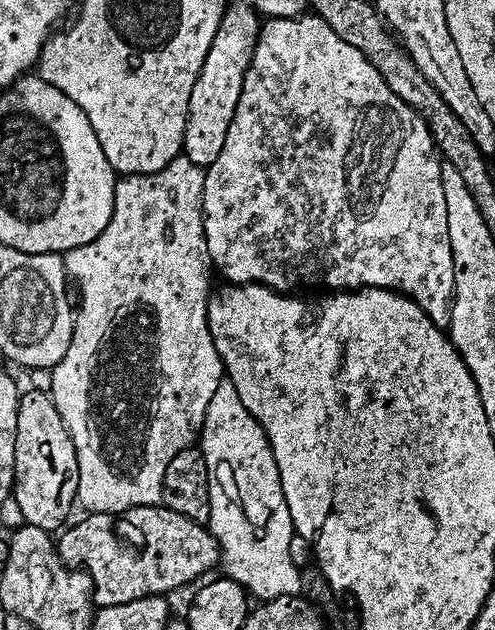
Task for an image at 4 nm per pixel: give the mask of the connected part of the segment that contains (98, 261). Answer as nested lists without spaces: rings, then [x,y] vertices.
[[[182,153],[178,158],[174,159],[168,165],[164,165],[164,169],[160,169],[156,173],[148,173],[147,175],[127,175],[119,178],[114,185],[114,212],[108,221],[108,225],[100,233],[100,237],[96,237],[91,243],[80,245],[76,249],[65,252],[64,262],[69,278],[78,282],[78,287],[82,290],[82,308],[79,306],[76,311],[74,321],[74,336],[70,342],[68,353],[60,362],[52,368],[52,375],[58,378],[58,383],[62,387],[58,387],[52,391],[53,398],[56,400],[59,411],[62,412],[62,419],[66,423],[66,427],[70,430],[70,436],[74,442],[76,449],[76,457],[78,458],[78,499],[87,508],[90,513],[117,513],[119,511],[127,511],[130,507],[152,507],[155,506],[162,498],[162,486],[164,485],[164,475],[168,469],[168,463],[172,461],[172,457],[176,457],[176,453],[180,453],[185,447],[191,446],[199,438],[202,423],[206,419],[208,413],[208,405],[212,401],[212,393],[216,393],[216,385],[220,385],[220,381],[224,377],[224,368],[222,359],[218,356],[216,345],[212,339],[210,325],[208,321],[208,307],[210,305],[210,297],[212,288],[210,288],[210,271],[212,275],[212,264],[210,255],[208,254],[208,245],[204,237],[204,221],[202,220],[202,202],[204,201],[204,181],[206,180],[206,172],[203,167],[196,165],[192,161],[188,161],[188,157]]]

